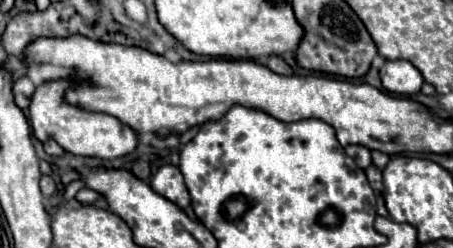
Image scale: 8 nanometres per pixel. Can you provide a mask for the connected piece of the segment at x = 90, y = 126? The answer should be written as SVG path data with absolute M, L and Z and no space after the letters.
M59 78L37 86L29 106L29 122L35 138L41 142L53 138L63 150L77 156L95 156L101 160L113 160L131 154L139 144L137 132L131 126L117 122L117 118L113 118L111 114L81 110L81 106L65 102L65 92L69 90L69 86L73 86L73 78Z

